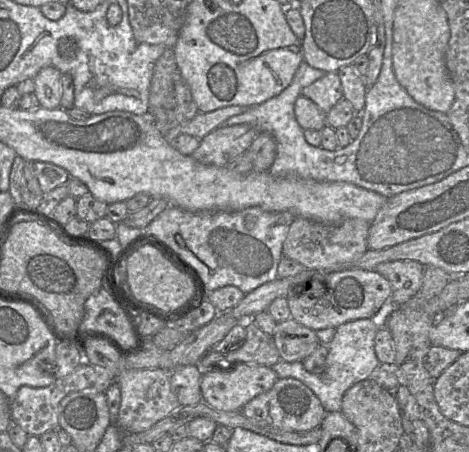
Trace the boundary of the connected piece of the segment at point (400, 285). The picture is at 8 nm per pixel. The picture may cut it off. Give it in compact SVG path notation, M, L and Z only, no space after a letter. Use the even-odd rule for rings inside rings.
M397 260L380 263L374 270L389 280L392 288L389 304L394 307L406 304L418 293L425 266L417 261Z

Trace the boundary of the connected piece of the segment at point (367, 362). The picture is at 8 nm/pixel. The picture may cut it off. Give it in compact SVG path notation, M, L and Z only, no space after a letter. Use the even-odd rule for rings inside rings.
M386 315L382 318L362 318L344 323L336 328L335 335L327 345L328 355L324 370L320 374L307 371L303 362L285 362L280 360L271 368L279 378L295 378L318 397L325 411L341 411L342 398L345 392L357 382L373 377L381 365L375 350L374 339L378 329L385 325Z

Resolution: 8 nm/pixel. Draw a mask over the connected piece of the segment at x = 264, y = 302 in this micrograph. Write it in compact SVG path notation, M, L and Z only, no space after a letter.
M304 269L293 277L279 278L269 281L245 294L238 305L231 309L231 314L239 322L251 320L259 312L267 311L270 303L278 297L288 298L294 284L303 284L311 279L314 272Z

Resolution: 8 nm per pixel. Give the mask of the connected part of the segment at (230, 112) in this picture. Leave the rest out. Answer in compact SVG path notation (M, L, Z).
M227 106L212 112L198 112L188 122L182 123L168 131L164 138L170 142L180 134L188 134L201 140L207 134L221 126L226 120L232 116L246 112L247 109L248 106Z

